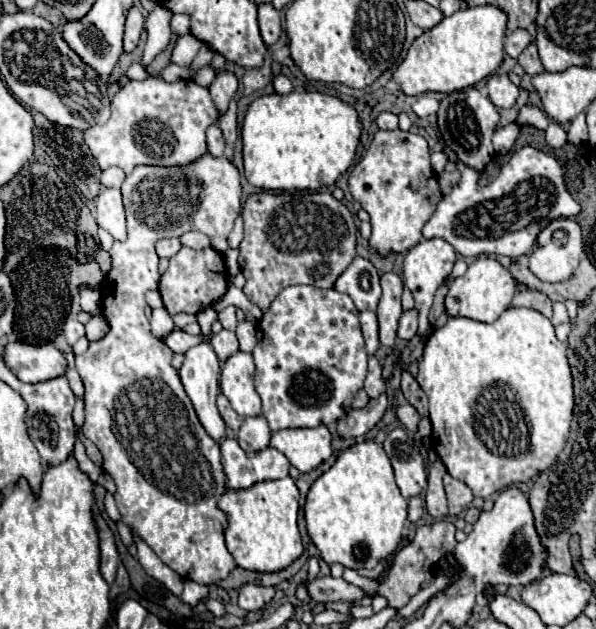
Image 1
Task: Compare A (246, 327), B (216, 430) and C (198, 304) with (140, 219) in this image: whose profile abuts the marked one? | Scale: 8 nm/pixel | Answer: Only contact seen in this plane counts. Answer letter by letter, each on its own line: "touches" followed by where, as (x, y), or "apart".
A: apart
B: touches (194, 410)
C: touches (216, 250)

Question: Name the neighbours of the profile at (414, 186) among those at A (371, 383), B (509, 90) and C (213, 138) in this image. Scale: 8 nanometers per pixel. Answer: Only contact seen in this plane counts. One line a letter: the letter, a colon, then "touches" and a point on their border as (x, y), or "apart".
A: apart
B: apart
C: apart

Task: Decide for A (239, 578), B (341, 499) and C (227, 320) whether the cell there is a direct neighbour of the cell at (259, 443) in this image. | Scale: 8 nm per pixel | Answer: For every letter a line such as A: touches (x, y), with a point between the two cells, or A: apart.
A: apart
B: apart
C: apart

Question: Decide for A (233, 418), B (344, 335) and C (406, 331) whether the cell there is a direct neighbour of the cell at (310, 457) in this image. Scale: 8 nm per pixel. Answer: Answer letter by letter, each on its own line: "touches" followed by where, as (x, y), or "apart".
A: apart
B: touches (299, 427)
C: apart

